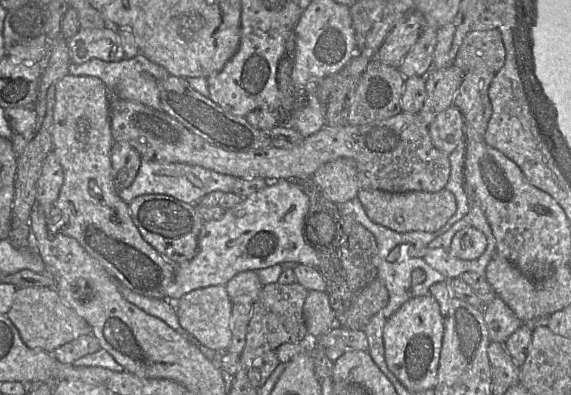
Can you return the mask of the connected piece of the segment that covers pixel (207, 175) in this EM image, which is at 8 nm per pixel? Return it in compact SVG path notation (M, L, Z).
M142 159L132 184L128 188L118 191L117 194L127 204L136 197L146 194L164 194L187 204L196 204L201 197L210 192L232 192L236 180L235 176L221 174L197 165Z

